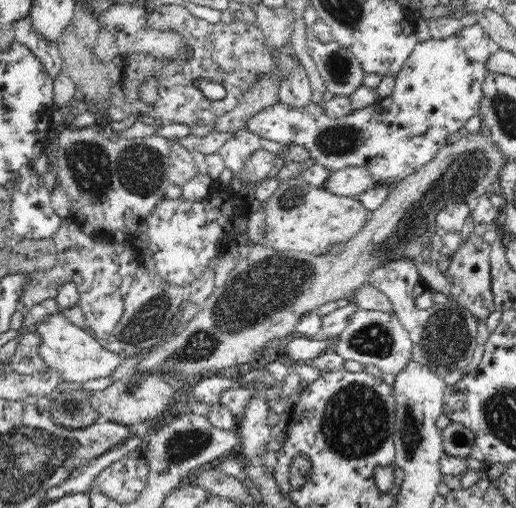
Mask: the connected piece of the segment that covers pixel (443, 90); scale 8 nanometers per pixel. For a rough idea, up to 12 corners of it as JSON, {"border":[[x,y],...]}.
{"border":[[479,24],[414,46],[393,94],[339,118],[319,102],[244,128],[335,172],[393,184],[479,114]]}

